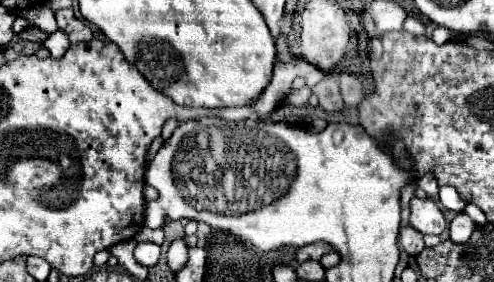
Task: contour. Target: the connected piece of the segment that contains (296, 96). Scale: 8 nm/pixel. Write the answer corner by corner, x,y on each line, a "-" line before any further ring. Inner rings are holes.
304,86
304,88
300,88
300,90
292,90
292,92
286,96
286,102
292,104
292,106
304,106
304,104
308,104
310,94
312,94
312,90
310,90
308,86

